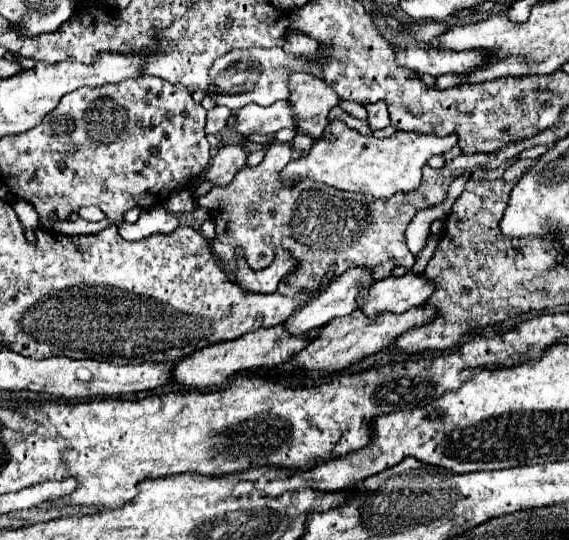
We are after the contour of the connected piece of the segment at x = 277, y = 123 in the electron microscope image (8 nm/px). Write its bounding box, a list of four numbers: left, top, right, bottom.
[228,100,298,136]

